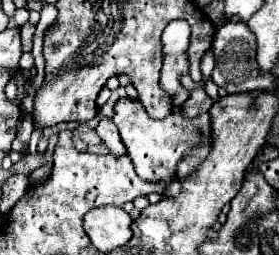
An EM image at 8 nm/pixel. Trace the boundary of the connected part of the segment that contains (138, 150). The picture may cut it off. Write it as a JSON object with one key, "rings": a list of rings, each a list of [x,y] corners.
{"rings":[[[121,98],[115,104],[113,122],[119,128],[119,134],[121,134],[125,148],[127,148],[127,154],[131,156],[131,160],[135,164],[137,176],[147,180],[147,182],[171,180],[177,172],[177,164],[183,160],[183,156],[191,148],[195,148],[199,144],[207,144],[207,146],[211,144],[211,118],[209,118],[209,114],[199,114],[195,118],[183,118],[179,112],[179,104],[177,104],[177,110],[171,112],[167,118],[153,120],[145,112],[141,102]]]}

